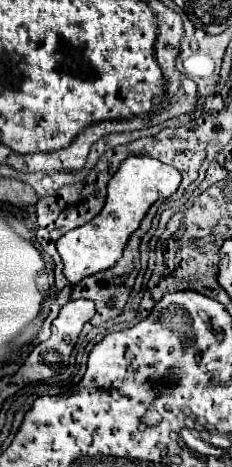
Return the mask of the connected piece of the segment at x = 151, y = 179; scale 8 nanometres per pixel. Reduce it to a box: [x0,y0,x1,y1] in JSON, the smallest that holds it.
[57,155,181,285]

